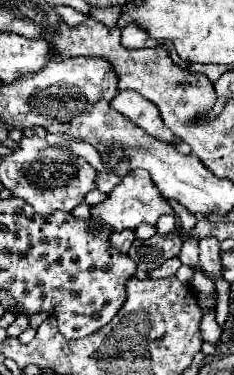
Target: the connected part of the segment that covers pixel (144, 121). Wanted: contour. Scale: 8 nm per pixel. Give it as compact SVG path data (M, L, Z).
M120 91L110 105L118 113L128 117L132 123L142 127L146 133L150 133L152 137L166 143L180 143L180 139L164 127L162 117L158 115L158 109L154 107L154 103L142 99L142 95L138 95L136 91Z

